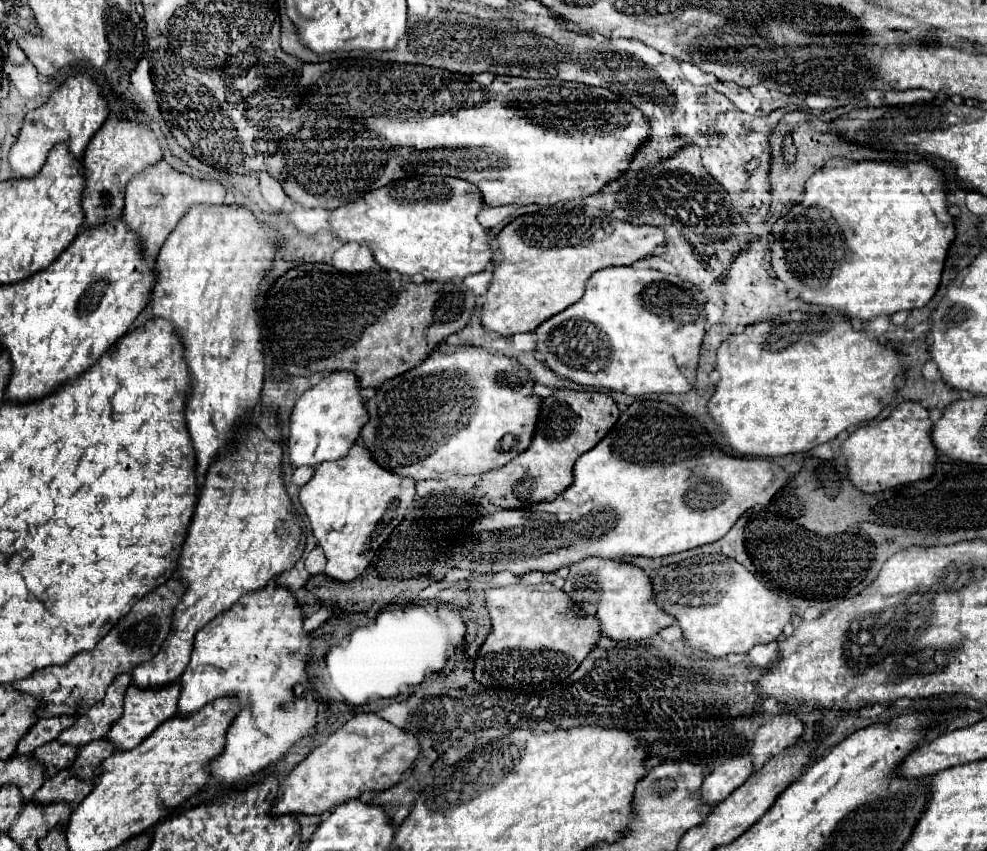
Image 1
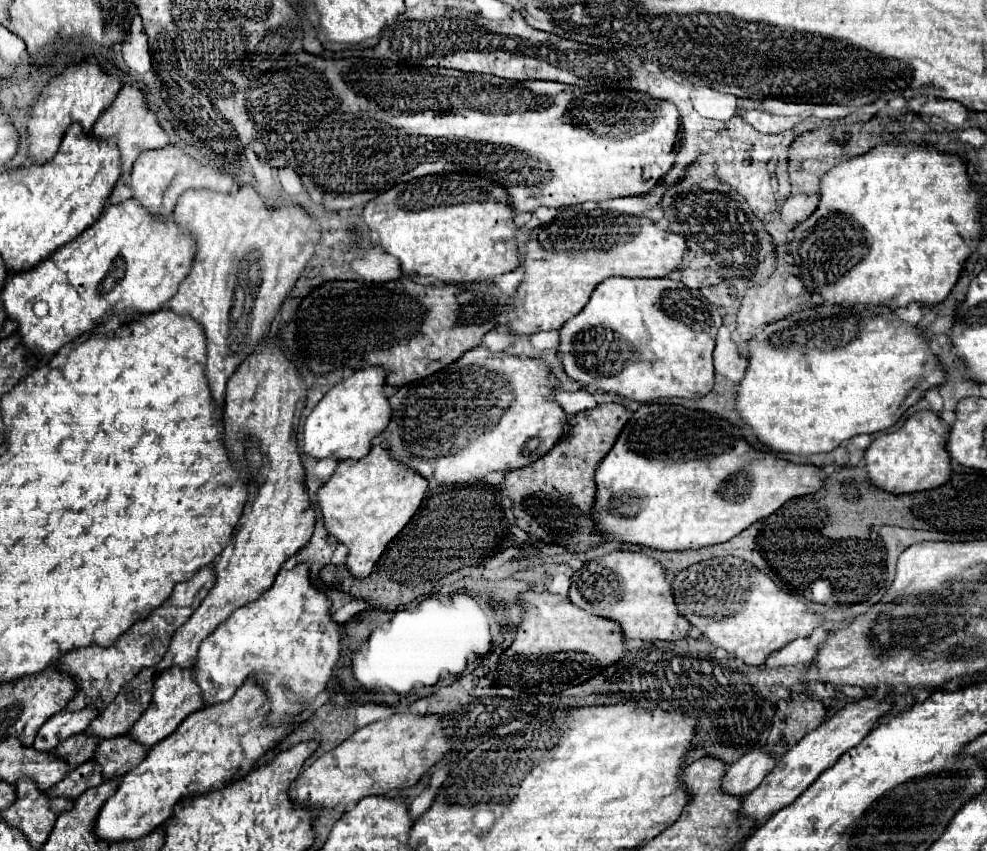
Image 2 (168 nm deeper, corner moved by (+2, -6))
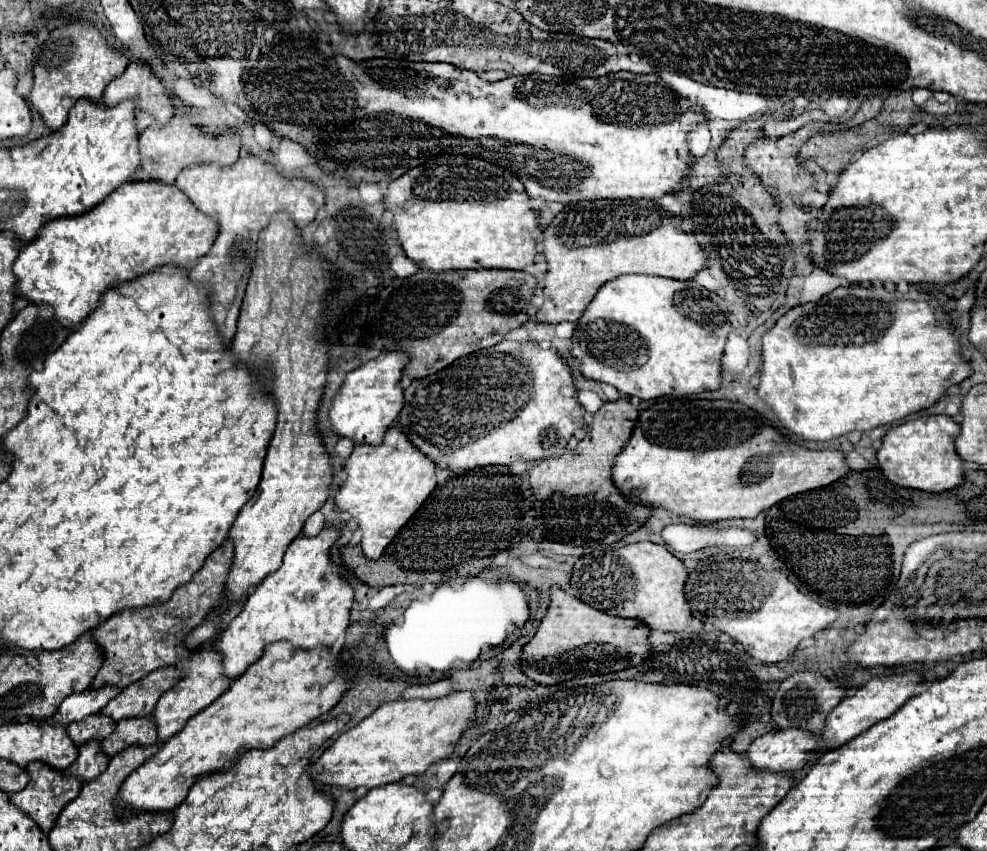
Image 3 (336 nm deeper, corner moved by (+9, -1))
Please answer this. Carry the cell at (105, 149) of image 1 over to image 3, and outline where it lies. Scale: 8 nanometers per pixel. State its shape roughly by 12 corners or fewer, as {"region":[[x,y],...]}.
{"region":[[144,60],[106,86],[102,104],[136,104],[136,128],[174,116],[170,92]]}

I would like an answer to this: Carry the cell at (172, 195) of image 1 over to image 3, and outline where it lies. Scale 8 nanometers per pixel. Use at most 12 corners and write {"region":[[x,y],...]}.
{"region":[[184,118],[140,134],[142,170],[174,184],[182,168],[240,158],[240,134],[206,136]]}

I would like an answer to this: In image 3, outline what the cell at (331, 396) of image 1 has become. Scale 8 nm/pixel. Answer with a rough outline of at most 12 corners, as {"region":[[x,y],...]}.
{"region":[[406,352],[350,372],[332,430],[382,444],[404,404]]}

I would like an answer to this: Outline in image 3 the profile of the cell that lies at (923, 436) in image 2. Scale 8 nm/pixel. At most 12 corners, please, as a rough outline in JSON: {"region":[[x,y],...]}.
{"region":[[950,416],[894,426],[878,450],[904,488],[948,492],[964,482]]}

